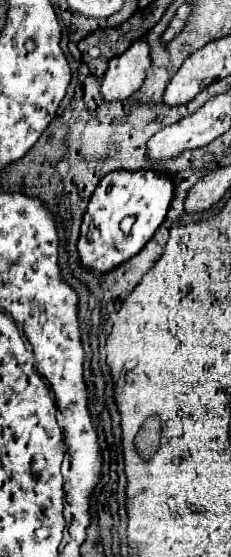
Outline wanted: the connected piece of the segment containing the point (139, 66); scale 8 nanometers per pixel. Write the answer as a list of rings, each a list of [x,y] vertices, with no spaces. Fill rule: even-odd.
[[[138,39],[126,53],[114,57],[108,63],[108,71],[102,79],[102,95],[106,101],[124,101],[146,79],[146,69],[150,69],[150,47],[146,39]]]

